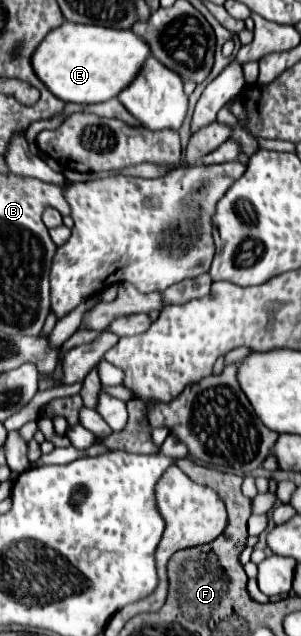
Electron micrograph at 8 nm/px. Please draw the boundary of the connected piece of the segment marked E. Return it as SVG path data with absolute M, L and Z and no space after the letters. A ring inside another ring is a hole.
M66 21L38 45L32 65L42 83L64 103L102 103L118 97L142 71L150 57L148 43L132 29L106 29Z

